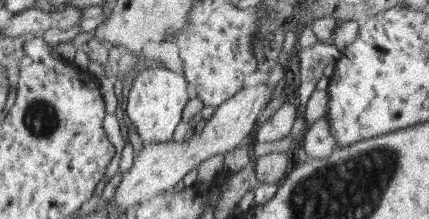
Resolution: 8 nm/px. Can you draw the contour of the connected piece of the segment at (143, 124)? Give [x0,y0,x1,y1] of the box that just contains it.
[125,63,190,144]

